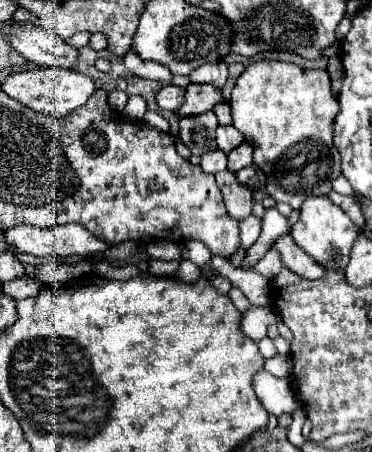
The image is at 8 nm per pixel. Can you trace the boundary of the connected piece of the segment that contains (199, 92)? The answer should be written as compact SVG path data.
M190 83L186 87L186 101L184 105L176 111L176 115L180 117L188 117L188 115L200 115L206 111L212 111L216 103L222 103L222 89L214 87L214 85L194 85Z

